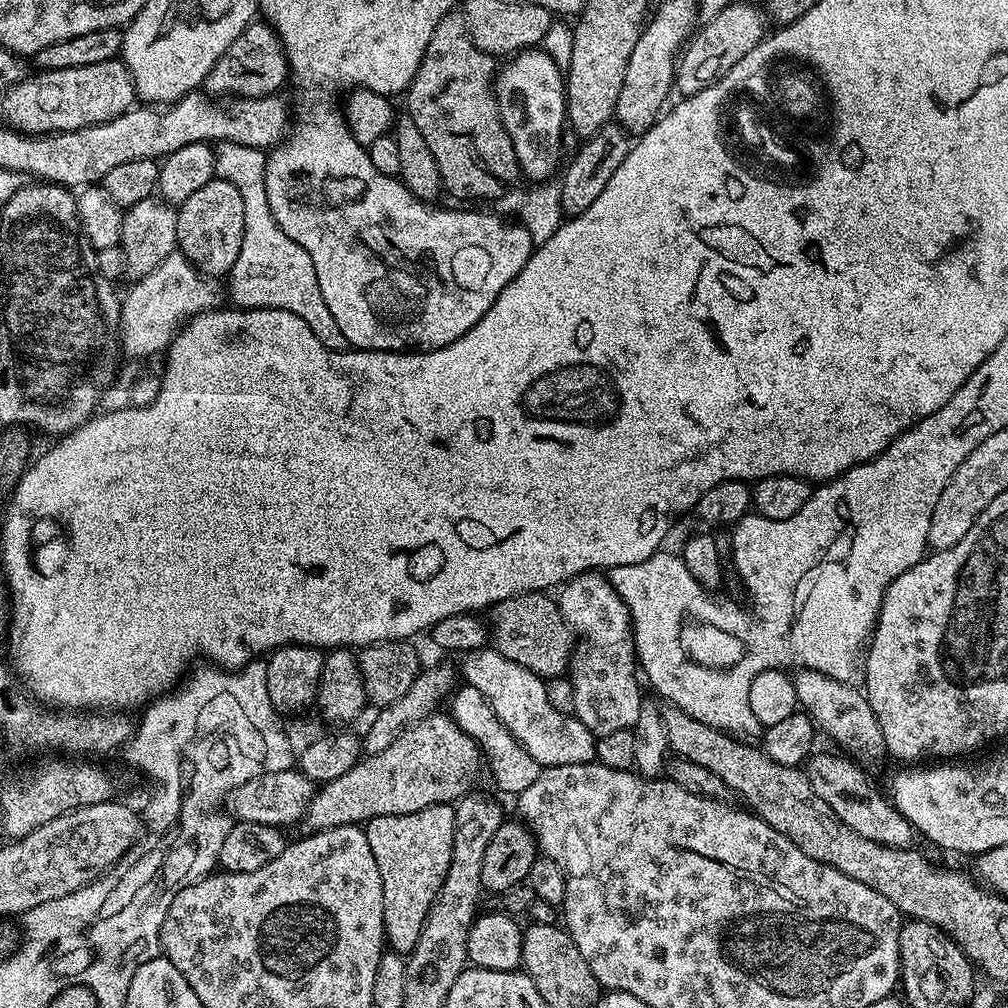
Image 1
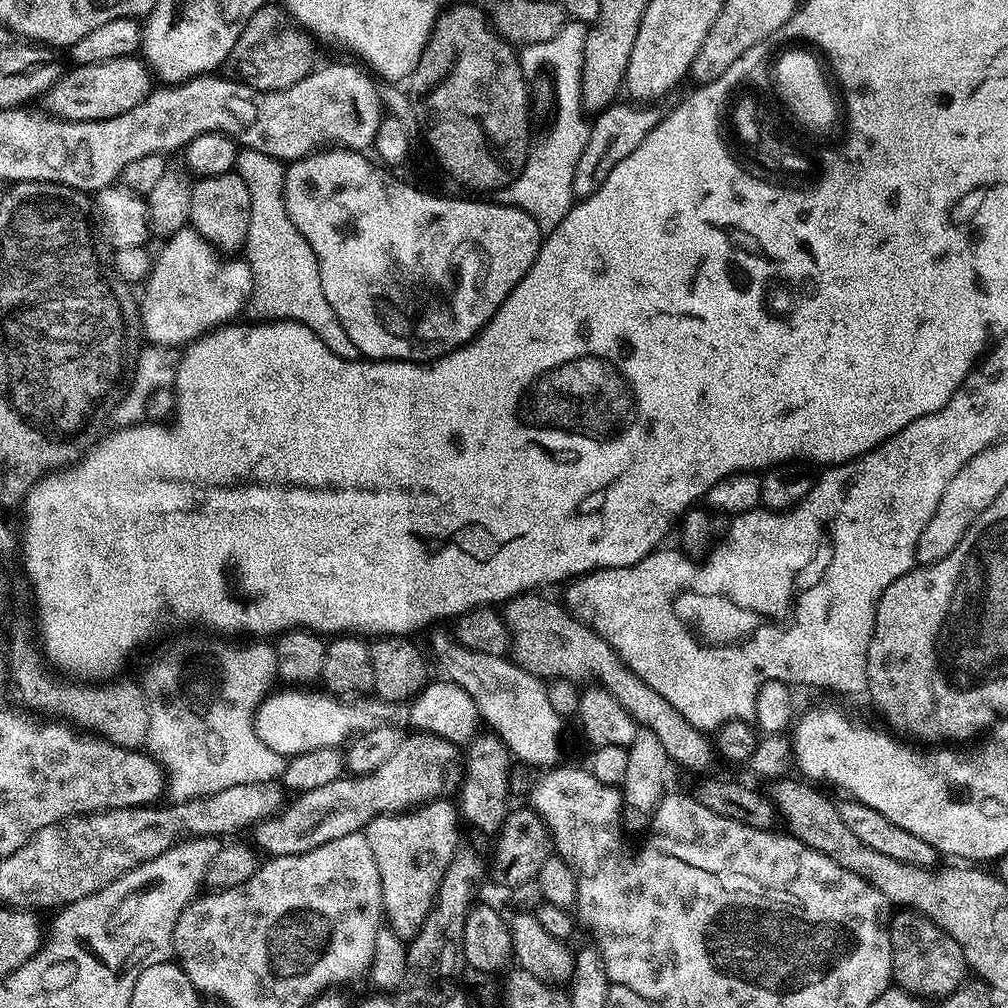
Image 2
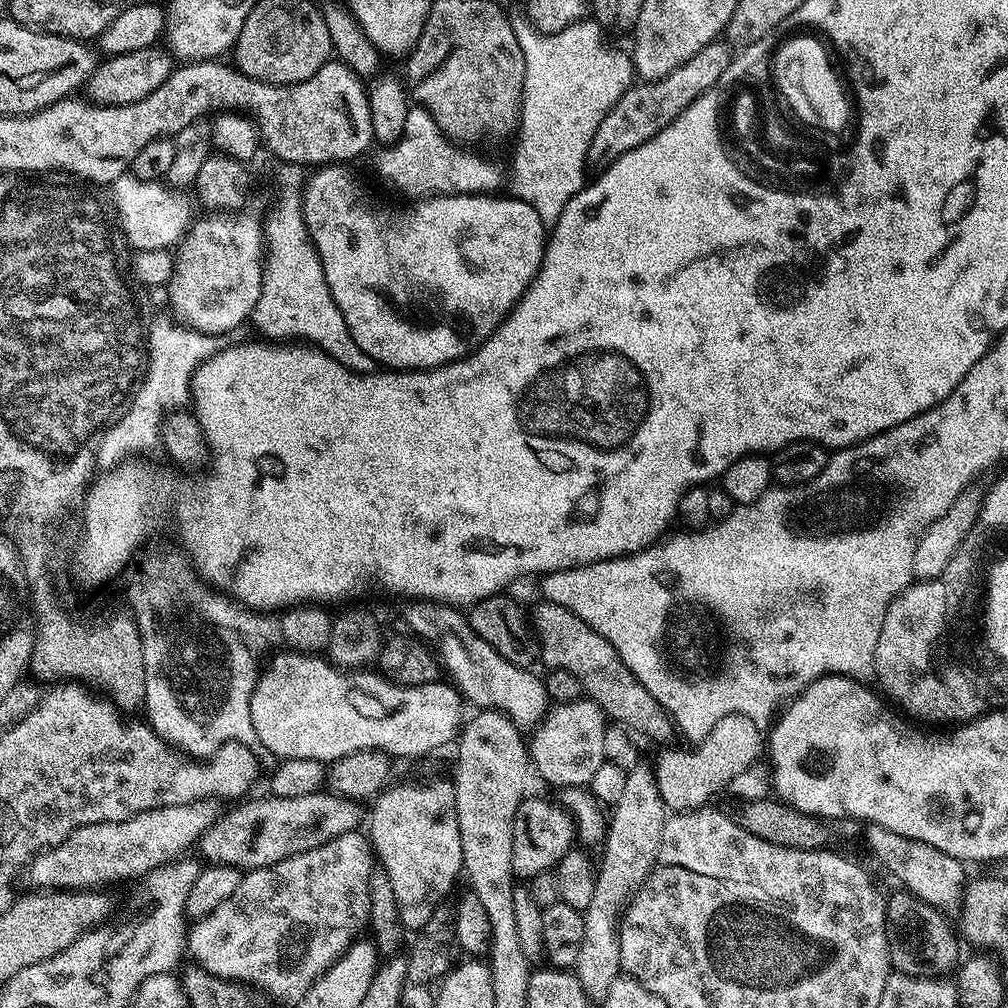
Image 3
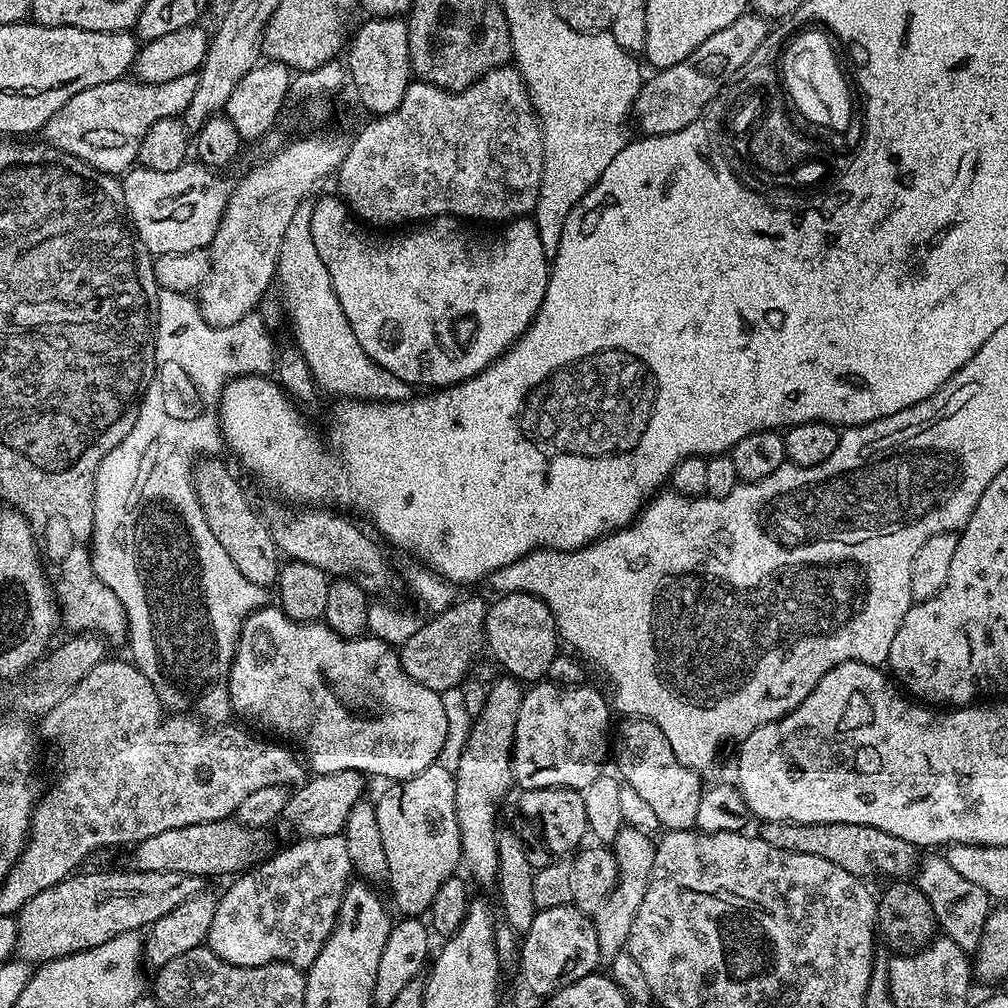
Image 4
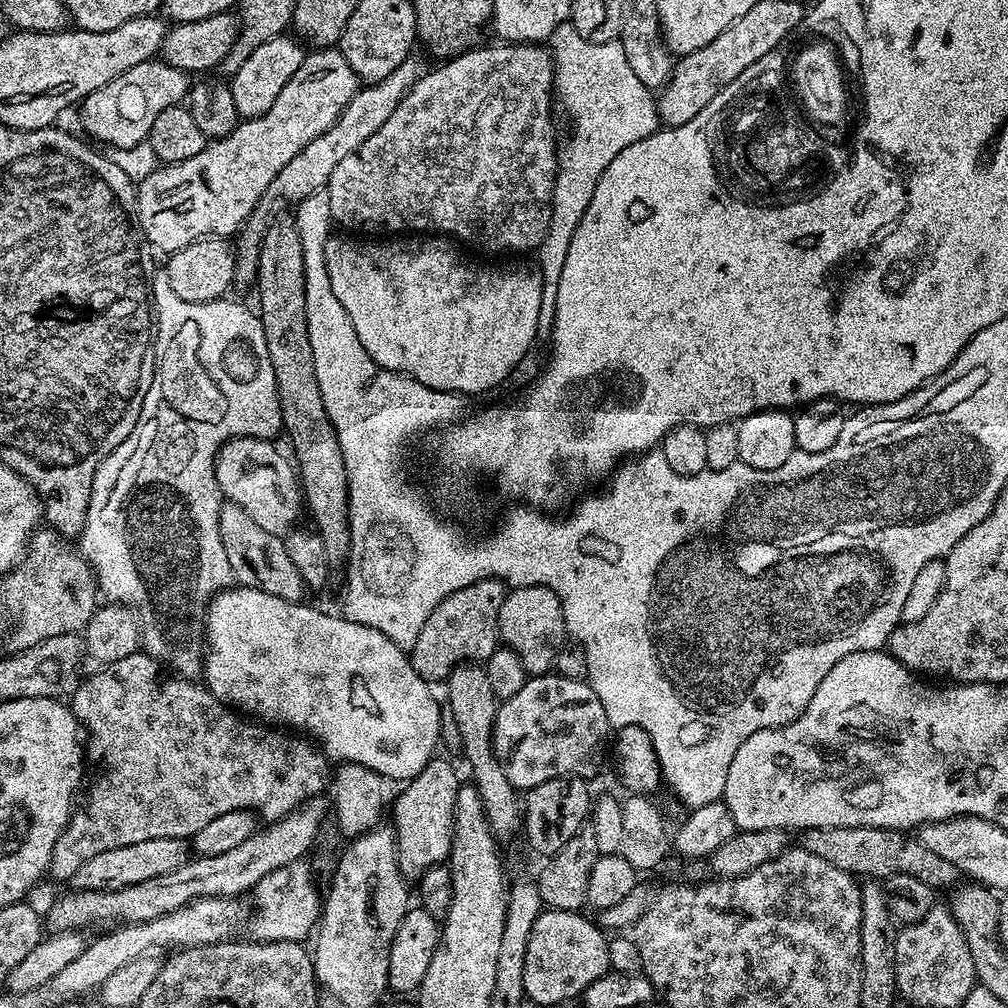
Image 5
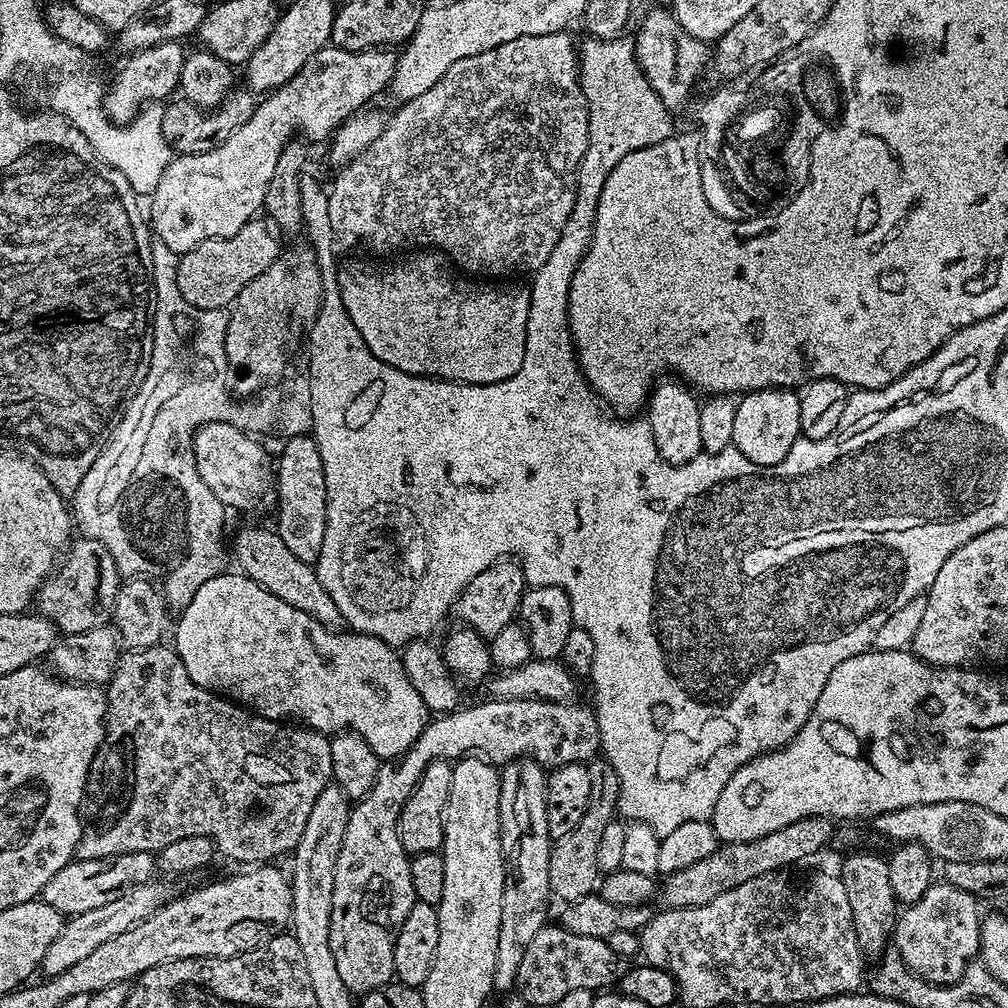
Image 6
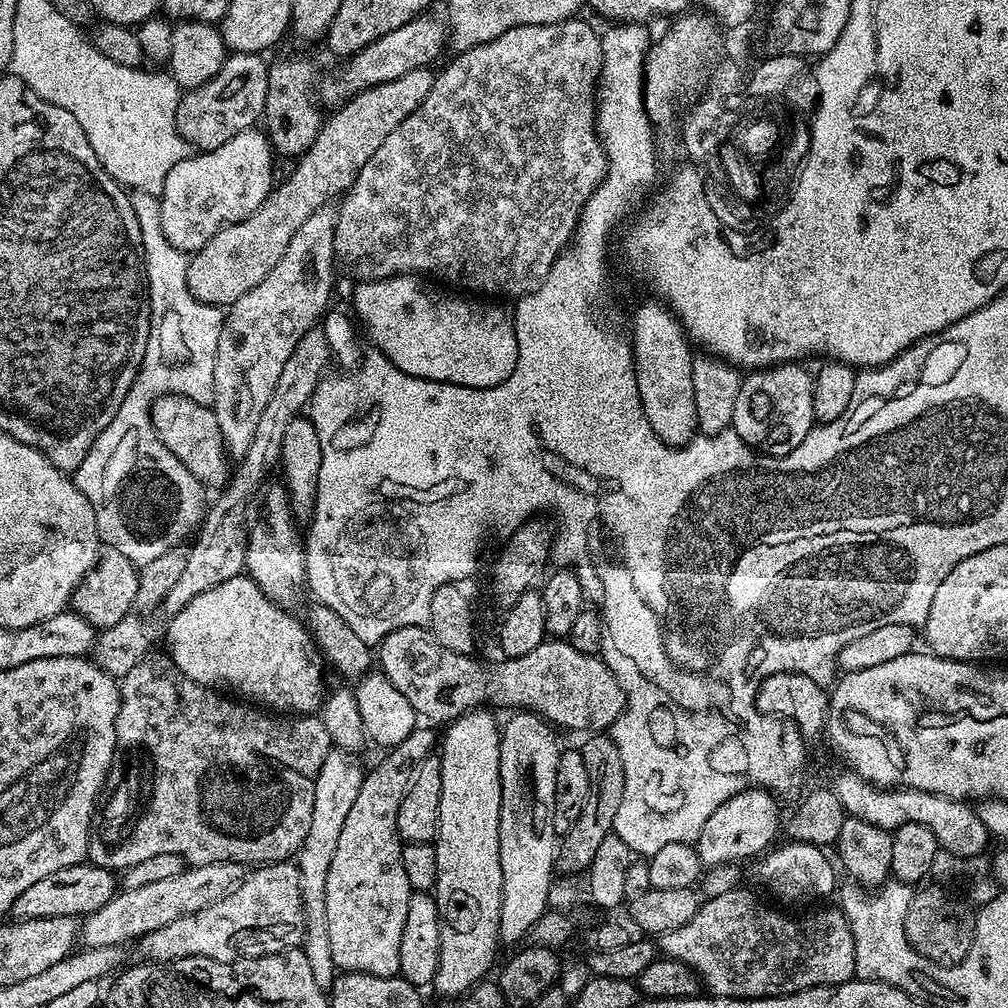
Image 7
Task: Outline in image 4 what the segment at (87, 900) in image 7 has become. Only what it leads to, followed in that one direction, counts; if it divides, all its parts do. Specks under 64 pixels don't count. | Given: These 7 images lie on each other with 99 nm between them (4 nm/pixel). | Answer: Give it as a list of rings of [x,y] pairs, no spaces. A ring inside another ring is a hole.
[[[235,818],[215,820],[214,822],[206,822],[205,824],[195,824],[194,826],[178,826],[174,830],[162,830],[162,834],[154,834],[150,838],[141,840],[139,844],[135,845],[131,849],[131,867],[137,872],[158,870],[159,872],[194,874],[195,876],[205,878],[228,875],[228,877],[231,877],[233,874],[243,873],[261,859],[260,836],[261,833],[259,831],[248,828]]]

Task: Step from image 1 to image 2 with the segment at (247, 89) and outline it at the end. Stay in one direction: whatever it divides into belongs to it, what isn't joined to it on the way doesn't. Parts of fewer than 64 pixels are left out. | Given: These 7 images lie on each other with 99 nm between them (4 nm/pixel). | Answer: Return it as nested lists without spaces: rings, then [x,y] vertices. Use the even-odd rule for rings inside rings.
[[[266,2],[253,14],[250,22],[246,22],[238,42],[234,42],[234,50],[230,50],[226,68],[240,83],[257,88],[259,92],[286,90],[302,82],[302,78],[317,67],[315,43],[312,33],[297,24],[279,3]]]

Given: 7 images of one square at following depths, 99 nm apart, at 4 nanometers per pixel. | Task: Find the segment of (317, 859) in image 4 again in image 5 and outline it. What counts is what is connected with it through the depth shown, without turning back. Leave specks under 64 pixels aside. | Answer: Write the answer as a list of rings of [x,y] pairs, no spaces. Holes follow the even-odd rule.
[[[307,859],[290,862],[266,878],[262,878],[250,893],[250,899],[256,903],[256,913],[251,913],[246,924],[253,941],[266,942],[304,942],[313,935],[322,911],[322,892],[316,889],[316,876],[308,865]]]

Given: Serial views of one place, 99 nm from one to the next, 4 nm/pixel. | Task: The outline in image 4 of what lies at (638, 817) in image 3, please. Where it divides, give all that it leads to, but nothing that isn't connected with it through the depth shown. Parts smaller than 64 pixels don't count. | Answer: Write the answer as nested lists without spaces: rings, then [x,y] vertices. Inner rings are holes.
[[[624,826],[612,843],[612,853],[618,862],[619,882],[616,883],[610,898],[592,916],[598,932],[599,952],[603,959],[611,960],[627,947],[631,923],[634,922],[642,902],[648,897],[656,857],[655,843],[650,839],[652,838],[647,833]]]

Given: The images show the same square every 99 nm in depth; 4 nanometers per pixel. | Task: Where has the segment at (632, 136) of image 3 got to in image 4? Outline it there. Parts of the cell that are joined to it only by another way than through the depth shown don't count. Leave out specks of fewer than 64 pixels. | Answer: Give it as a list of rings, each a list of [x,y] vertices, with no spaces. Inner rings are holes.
[[[745,14],[726,26],[726,30],[710,34],[710,38],[706,38],[690,58],[682,58],[678,66],[653,71],[653,76],[641,83],[638,98],[632,104],[634,124],[641,128],[639,131],[646,136],[661,136],[690,126],[704,107],[728,86],[732,75],[750,63],[754,50],[762,46],[769,31],[770,24],[765,17]]]

